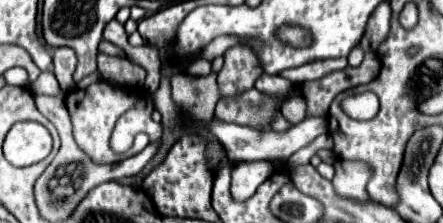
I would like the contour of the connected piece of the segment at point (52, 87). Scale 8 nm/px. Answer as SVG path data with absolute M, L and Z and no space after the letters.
M50 71L40 73L40 77L36 79L36 83L32 83L32 89L34 89L34 93L60 95L60 97L64 97L64 95L66 95L66 93L60 89L60 85L58 85L58 81L56 81L54 73L50 73Z

